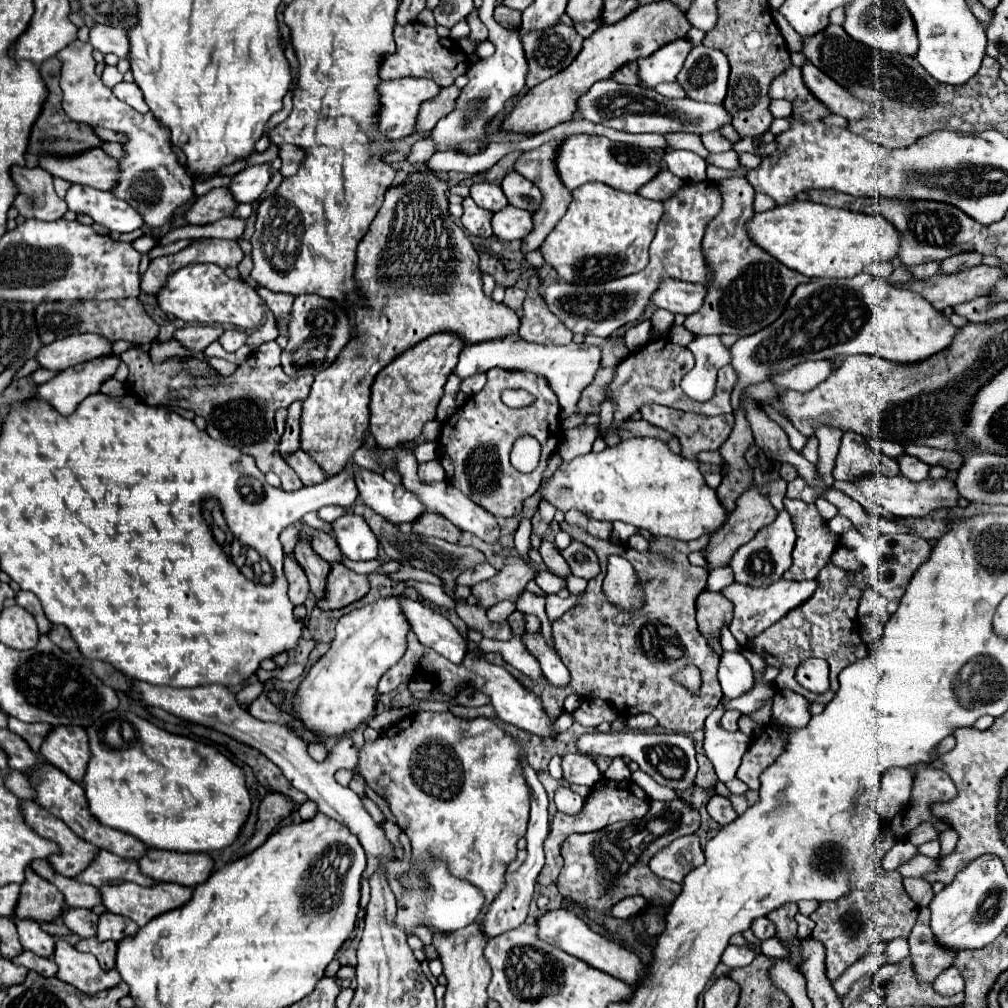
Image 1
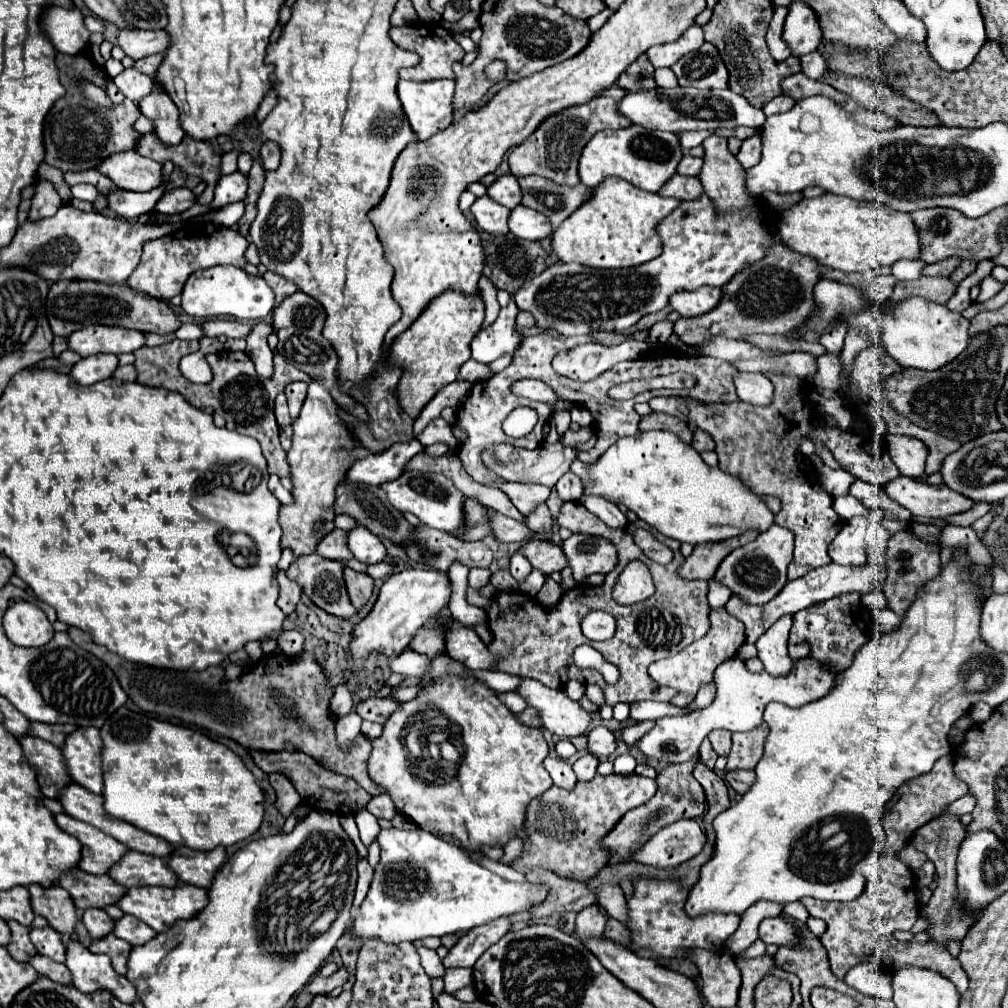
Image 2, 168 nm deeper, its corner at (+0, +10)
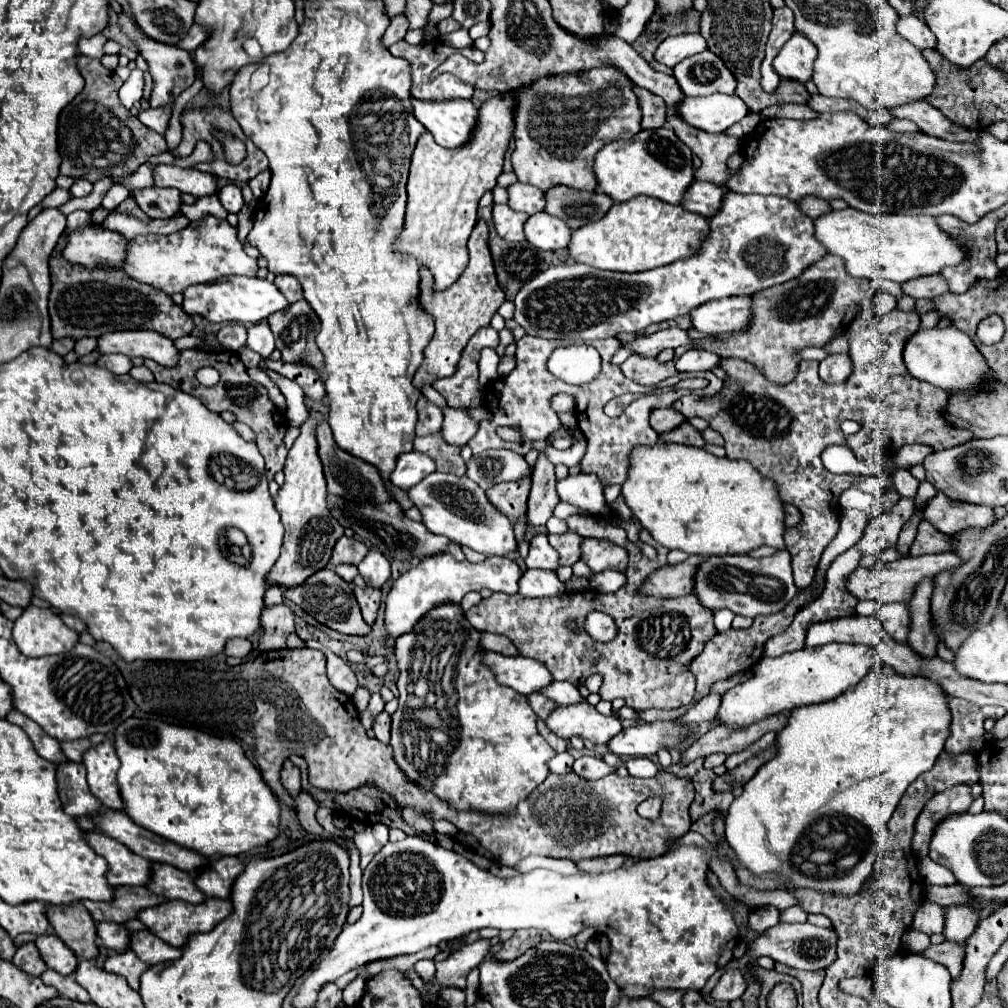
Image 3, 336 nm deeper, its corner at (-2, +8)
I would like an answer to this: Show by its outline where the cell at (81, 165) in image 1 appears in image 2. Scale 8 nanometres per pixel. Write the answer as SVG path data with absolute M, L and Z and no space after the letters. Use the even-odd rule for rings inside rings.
M133 150L111 154L111 158L105 158L97 170L123 190L147 192L161 184L161 164L139 156Z

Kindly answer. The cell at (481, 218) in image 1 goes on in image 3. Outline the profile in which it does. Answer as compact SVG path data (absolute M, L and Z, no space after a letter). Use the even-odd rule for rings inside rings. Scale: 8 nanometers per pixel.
M503 204L493 206L495 230L501 238L505 238L509 242L523 242L525 240L523 226L525 226L527 218L529 216L525 216L523 212L515 212L509 206L503 206Z

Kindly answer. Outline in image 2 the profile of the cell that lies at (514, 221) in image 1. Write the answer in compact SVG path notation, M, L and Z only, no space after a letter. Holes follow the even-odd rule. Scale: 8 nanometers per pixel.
M519 204L509 214L509 230L517 238L543 240L551 234L551 224L547 222L545 214L539 214L537 210Z

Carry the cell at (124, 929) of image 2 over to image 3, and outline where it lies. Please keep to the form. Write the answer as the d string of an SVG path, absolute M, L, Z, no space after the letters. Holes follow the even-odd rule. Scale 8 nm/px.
M141 930L141 932L133 934L131 950L137 954L139 960L143 960L147 964L173 962L173 960L181 958L181 952L177 948L165 944L163 940L153 936L153 932L149 932L149 930Z

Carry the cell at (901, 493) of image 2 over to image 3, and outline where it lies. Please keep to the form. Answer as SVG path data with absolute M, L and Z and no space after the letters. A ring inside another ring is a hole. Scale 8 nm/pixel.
M937 492L937 496L927 504L927 508L923 510L923 518L947 536L955 536L967 528L985 530L991 528L997 520L993 508L957 502L947 498L943 492Z

